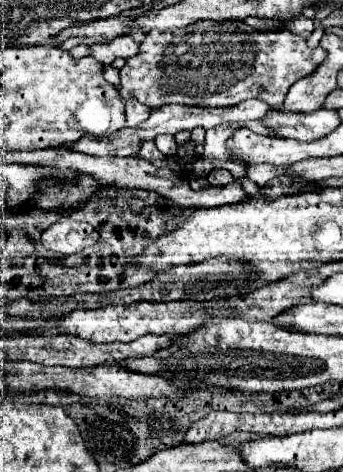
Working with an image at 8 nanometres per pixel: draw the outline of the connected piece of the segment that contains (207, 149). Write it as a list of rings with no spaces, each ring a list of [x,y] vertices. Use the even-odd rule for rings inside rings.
[[[220,125],[220,127],[212,127],[206,131],[206,141],[204,141],[204,159],[224,159],[224,161],[232,161],[234,155],[230,151],[226,151],[226,141],[228,137],[234,133],[234,129],[230,129],[228,125]]]

